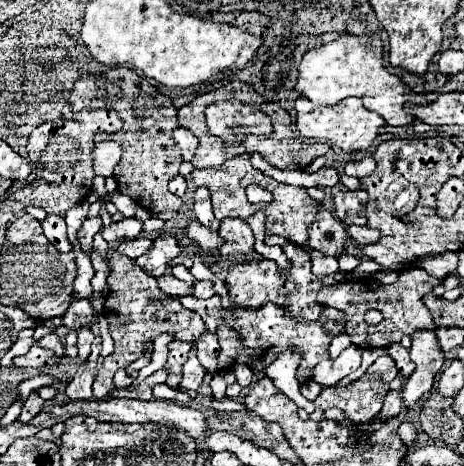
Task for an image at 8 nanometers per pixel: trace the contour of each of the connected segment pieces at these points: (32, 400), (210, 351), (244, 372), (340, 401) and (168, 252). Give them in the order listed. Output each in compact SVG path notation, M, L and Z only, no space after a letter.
M32 392L32 394L28 396L28 400L24 402L24 406L22 406L22 414L18 416L18 422L28 422L28 420L32 420L40 410L42 410L42 398L38 396L38 392Z
M206 330L206 332L200 334L200 338L194 342L194 348L196 348L196 356L198 356L200 364L206 368L206 372L214 374L214 372L218 370L216 358L218 358L218 350L220 350L218 340L216 340L216 334L212 334L212 332Z
M236 364L234 366L234 374L236 374L236 382L240 386L248 386L252 382L252 378L254 378L252 370L248 370L248 366L244 366L244 364Z
M380 356L358 380L354 380L352 384L340 388L340 386L332 386L332 388L324 388L320 392L320 396L314 400L314 406L318 410L328 410L328 408L340 408L346 412L346 416L356 422L356 424L364 424L364 422L370 422L382 408L382 402L384 402L384 396L388 394L388 384L396 378L398 370L396 370L396 364L392 362L390 356Z
M160 236L154 240L152 250L148 250L148 254L140 256L136 260L136 264L142 266L142 270L148 272L150 276L158 278L166 272L170 260L176 258L180 252L182 252L182 248L174 236Z

